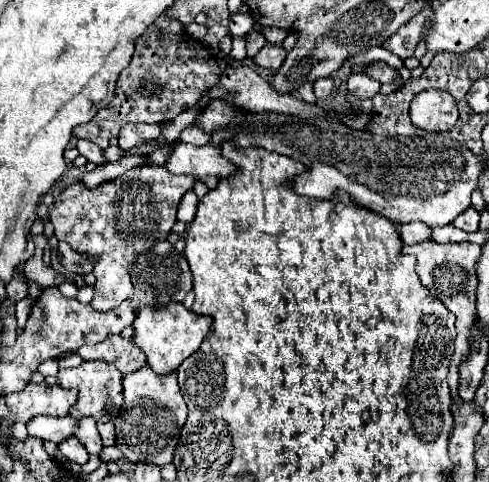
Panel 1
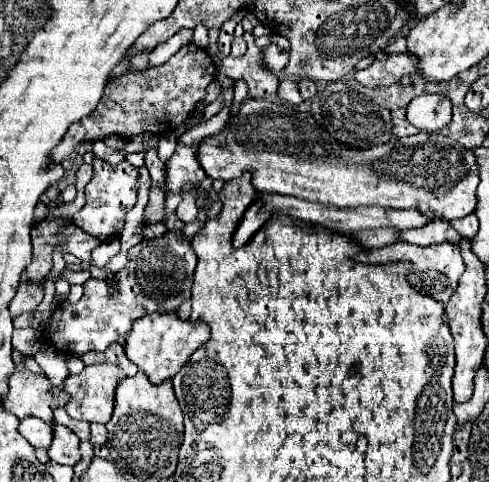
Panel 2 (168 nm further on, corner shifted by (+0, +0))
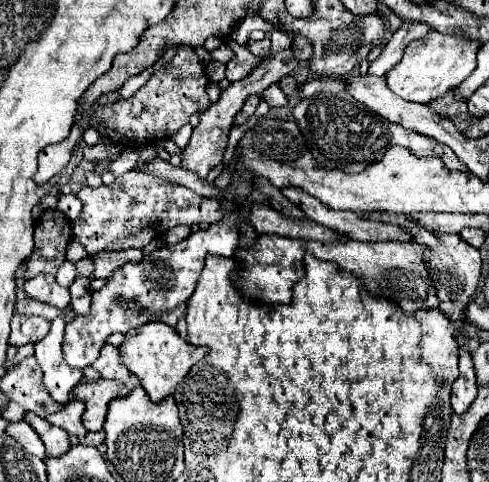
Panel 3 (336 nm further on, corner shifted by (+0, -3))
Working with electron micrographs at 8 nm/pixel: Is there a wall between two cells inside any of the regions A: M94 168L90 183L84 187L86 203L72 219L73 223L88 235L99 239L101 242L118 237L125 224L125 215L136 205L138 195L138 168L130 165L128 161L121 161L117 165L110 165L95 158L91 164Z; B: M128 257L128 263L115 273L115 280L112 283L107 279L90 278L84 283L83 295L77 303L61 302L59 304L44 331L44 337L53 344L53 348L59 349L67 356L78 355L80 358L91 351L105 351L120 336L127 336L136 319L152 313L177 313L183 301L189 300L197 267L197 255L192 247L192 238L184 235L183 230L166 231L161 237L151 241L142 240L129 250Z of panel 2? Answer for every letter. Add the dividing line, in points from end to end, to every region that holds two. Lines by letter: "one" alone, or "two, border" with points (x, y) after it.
A: one
B: one

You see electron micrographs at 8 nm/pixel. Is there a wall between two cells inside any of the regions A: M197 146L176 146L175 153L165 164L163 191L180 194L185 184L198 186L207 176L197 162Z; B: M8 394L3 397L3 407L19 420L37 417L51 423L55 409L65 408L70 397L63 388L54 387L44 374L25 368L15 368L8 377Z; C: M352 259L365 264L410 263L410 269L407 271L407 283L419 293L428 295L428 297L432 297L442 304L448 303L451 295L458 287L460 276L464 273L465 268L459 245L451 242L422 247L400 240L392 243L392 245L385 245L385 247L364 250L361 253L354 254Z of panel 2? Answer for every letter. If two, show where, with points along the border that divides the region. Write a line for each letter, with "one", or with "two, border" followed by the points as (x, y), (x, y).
A: one
B: one
C: one

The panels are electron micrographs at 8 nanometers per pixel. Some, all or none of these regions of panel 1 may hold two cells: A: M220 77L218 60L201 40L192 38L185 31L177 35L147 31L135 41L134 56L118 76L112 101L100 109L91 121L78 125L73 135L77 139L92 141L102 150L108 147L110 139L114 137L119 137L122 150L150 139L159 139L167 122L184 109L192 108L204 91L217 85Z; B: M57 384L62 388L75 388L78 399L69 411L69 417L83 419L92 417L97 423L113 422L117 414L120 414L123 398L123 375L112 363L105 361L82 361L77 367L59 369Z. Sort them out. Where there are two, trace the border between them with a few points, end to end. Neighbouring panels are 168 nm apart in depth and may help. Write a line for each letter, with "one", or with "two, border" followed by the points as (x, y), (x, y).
A: two, border (166, 122), (128, 122), (118, 132), (119, 136)
B: one

